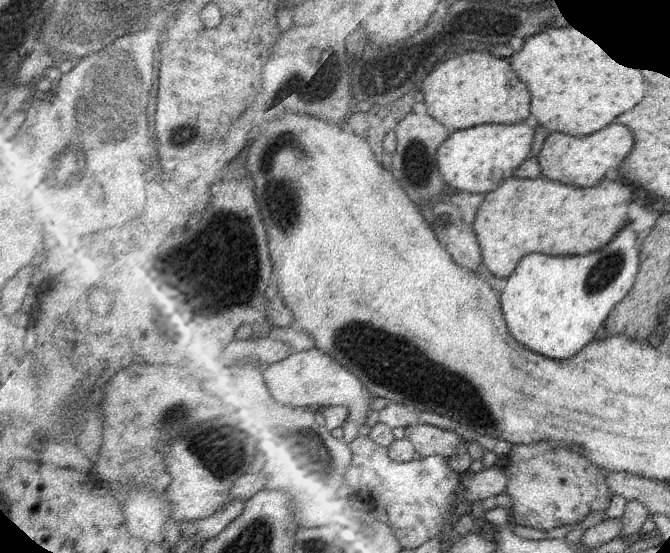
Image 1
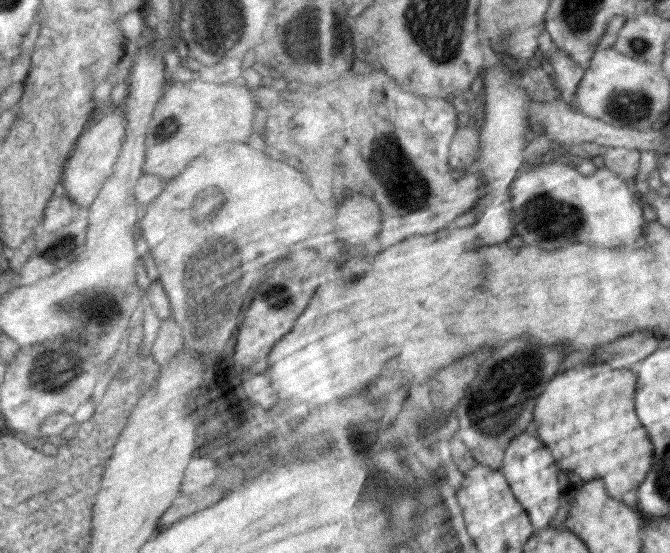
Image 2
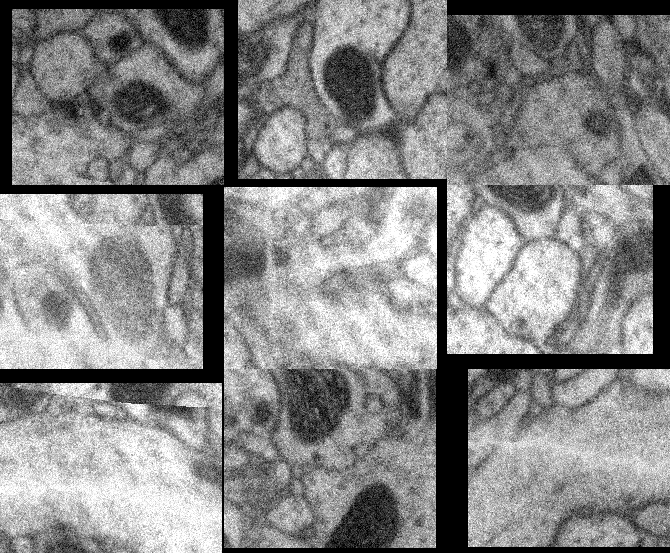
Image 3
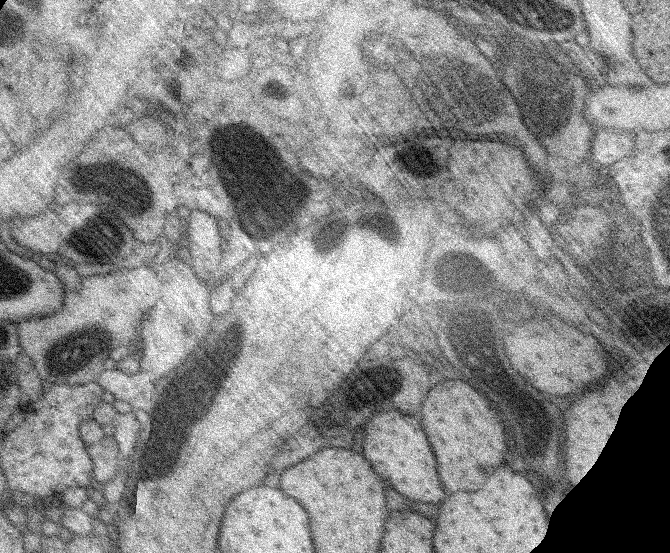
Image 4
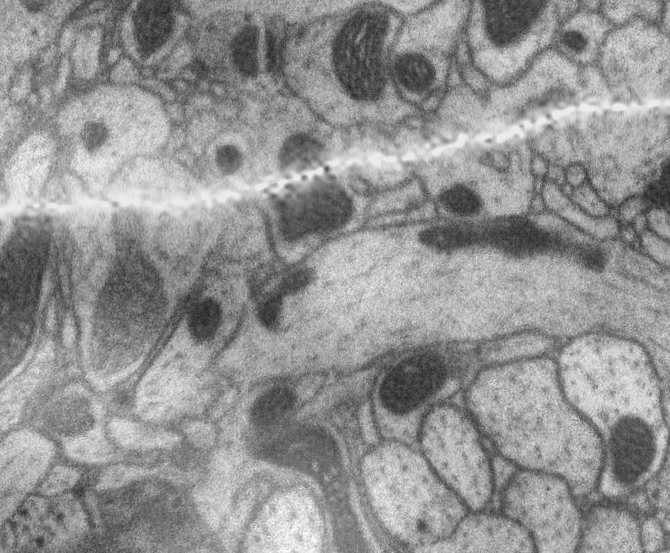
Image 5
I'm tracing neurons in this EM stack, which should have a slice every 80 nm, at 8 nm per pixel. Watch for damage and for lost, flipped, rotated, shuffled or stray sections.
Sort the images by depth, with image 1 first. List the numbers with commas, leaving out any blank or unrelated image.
1, 4, 5, 3, 2

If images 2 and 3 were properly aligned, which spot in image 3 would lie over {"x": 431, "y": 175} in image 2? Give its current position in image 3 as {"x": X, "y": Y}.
{"x": 326, "y": 532}

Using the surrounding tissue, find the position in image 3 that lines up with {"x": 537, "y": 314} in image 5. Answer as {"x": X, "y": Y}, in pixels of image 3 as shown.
{"x": 658, "y": 484}

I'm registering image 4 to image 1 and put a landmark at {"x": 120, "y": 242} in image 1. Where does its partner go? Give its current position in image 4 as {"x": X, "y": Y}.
{"x": 308, "y": 115}

